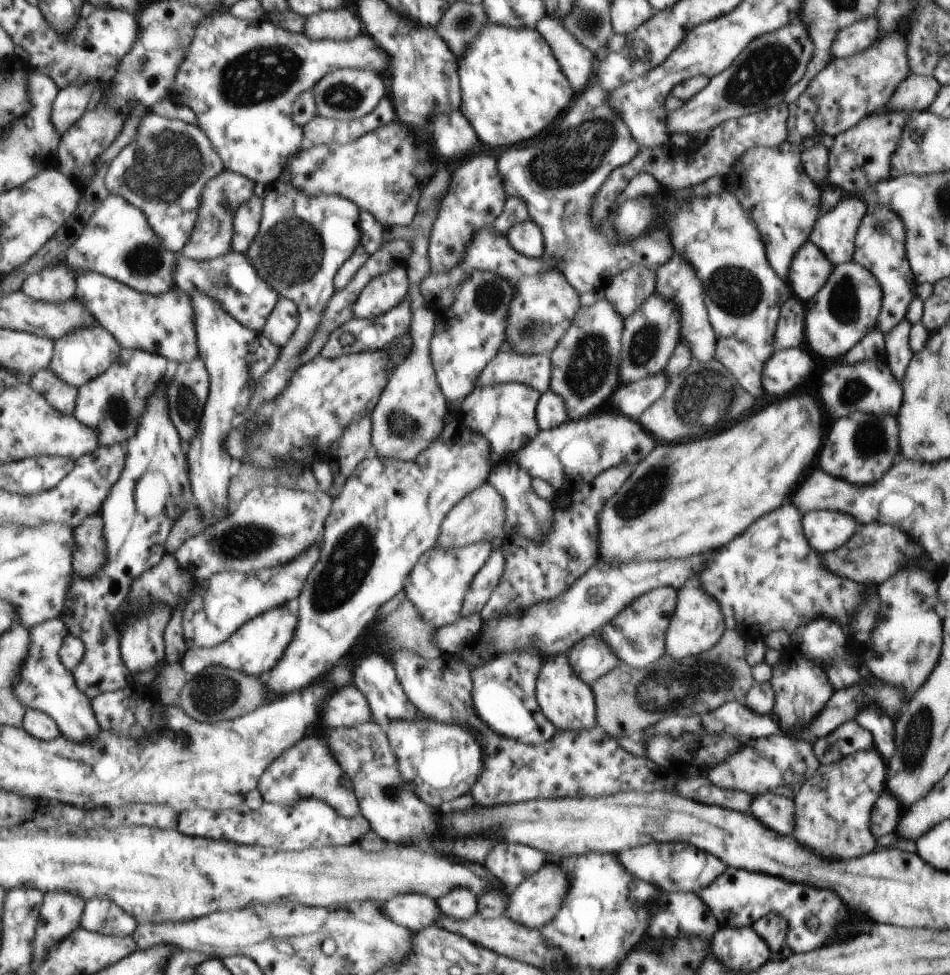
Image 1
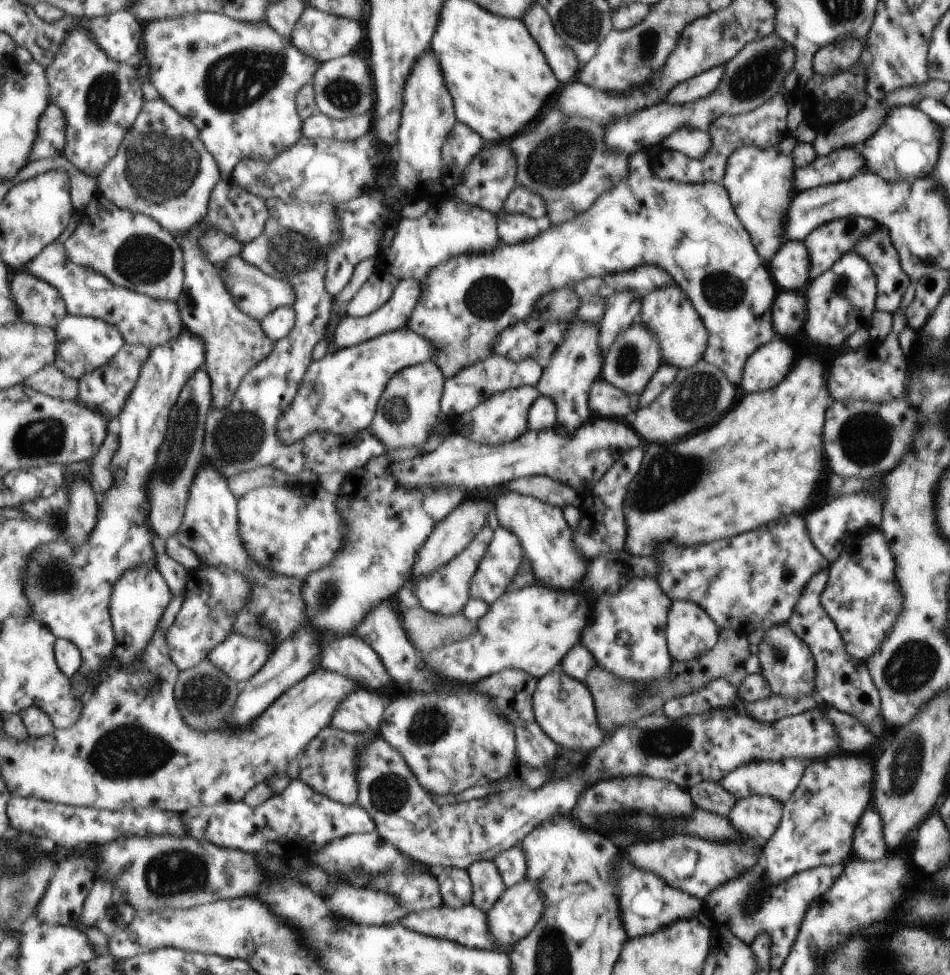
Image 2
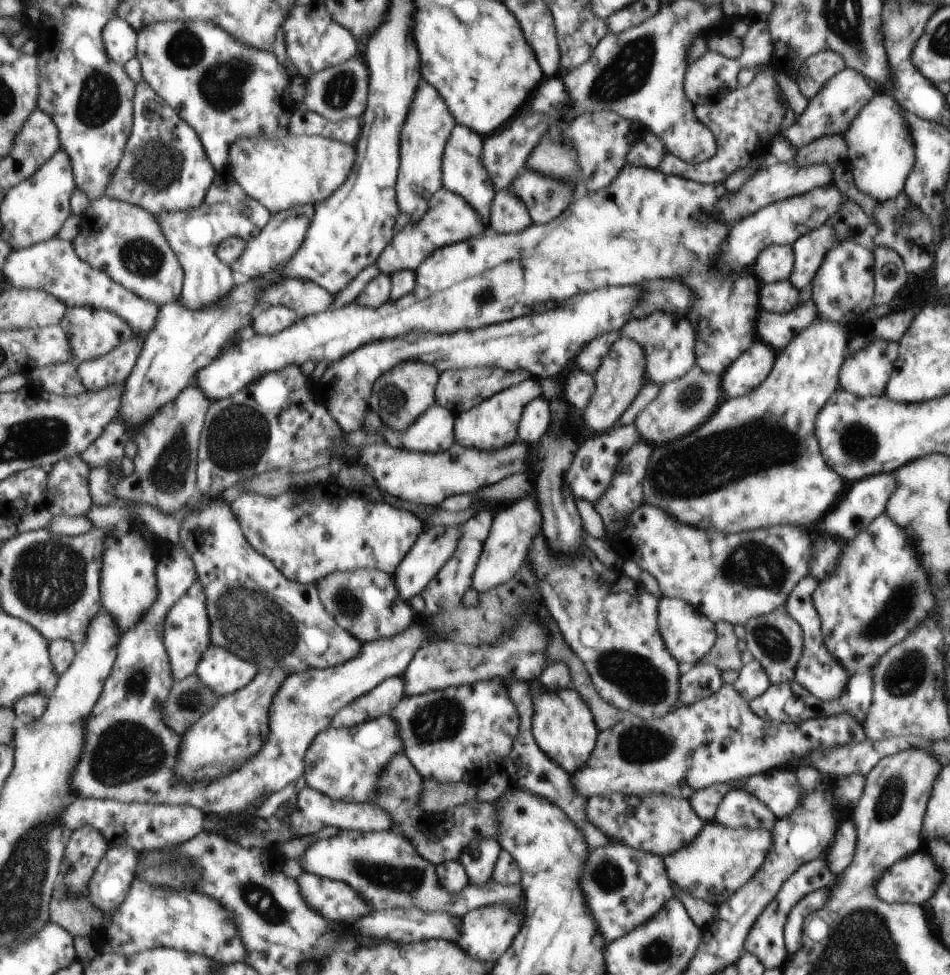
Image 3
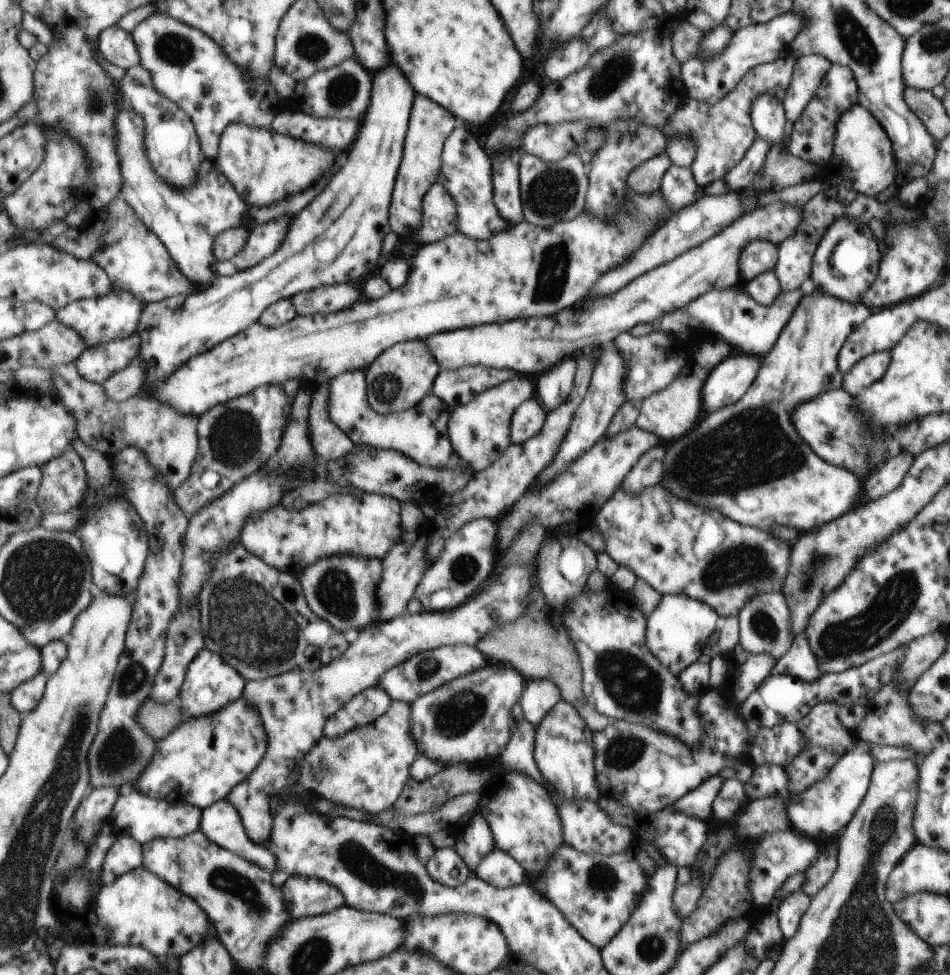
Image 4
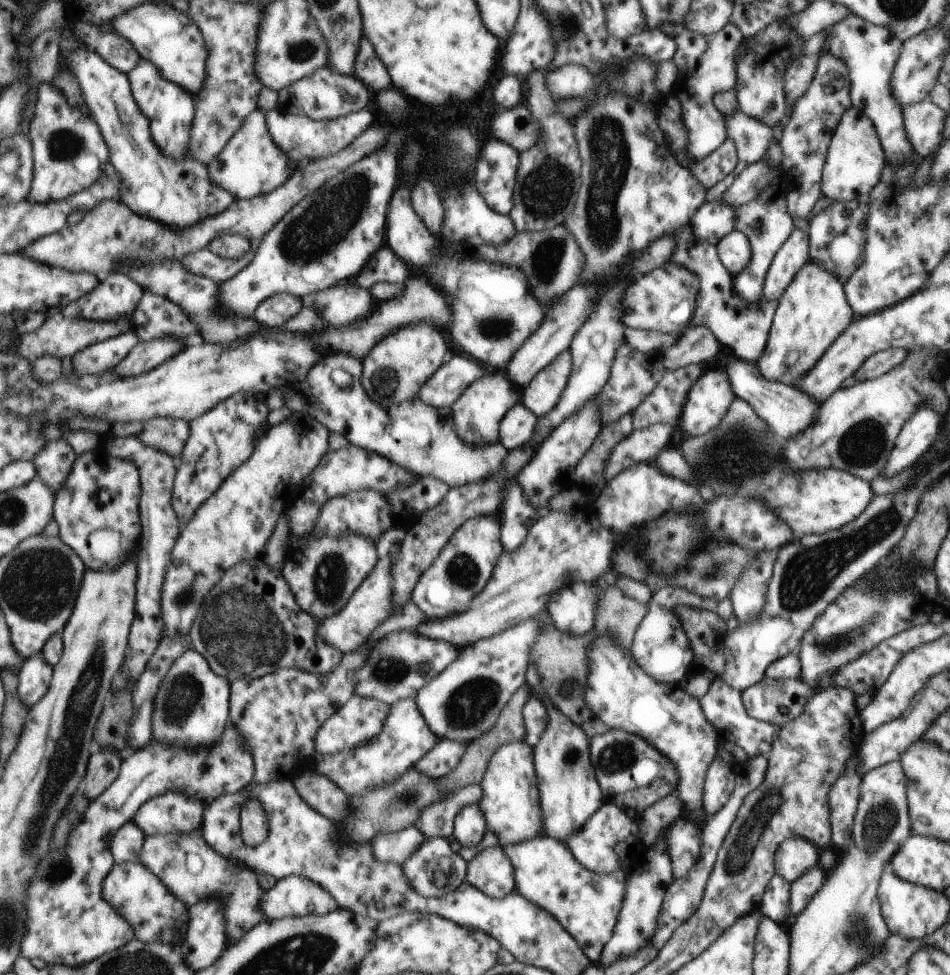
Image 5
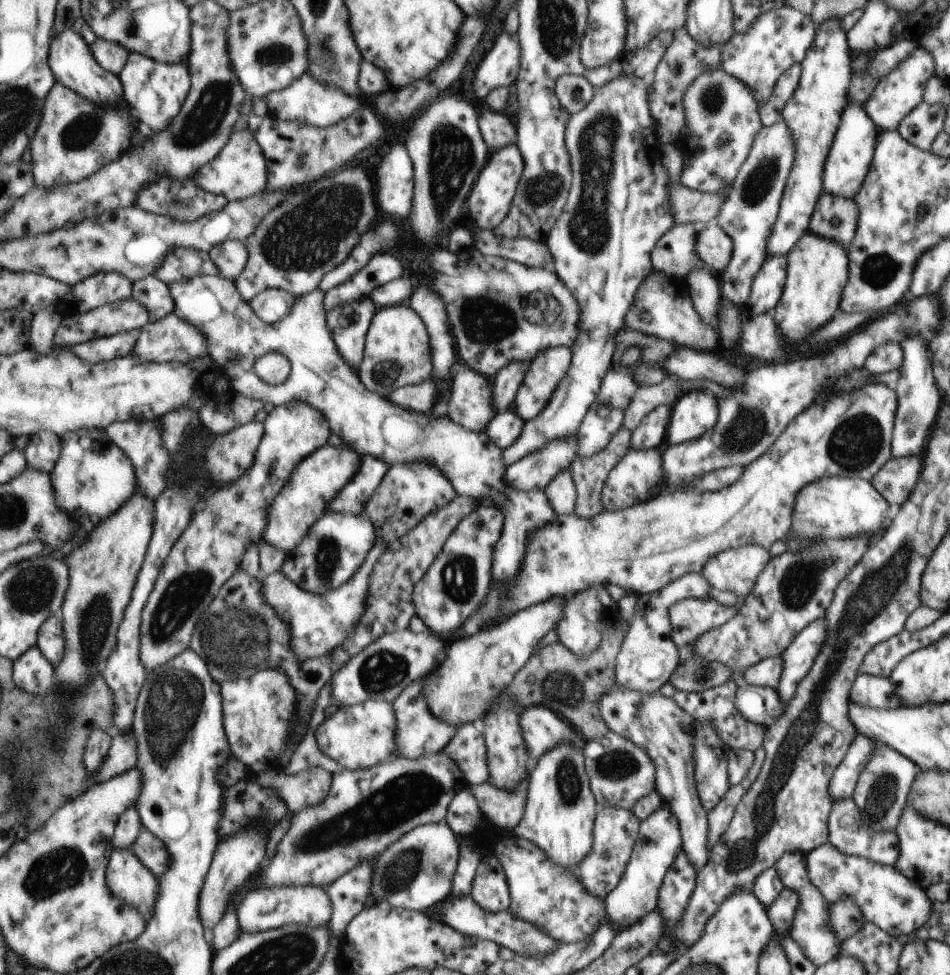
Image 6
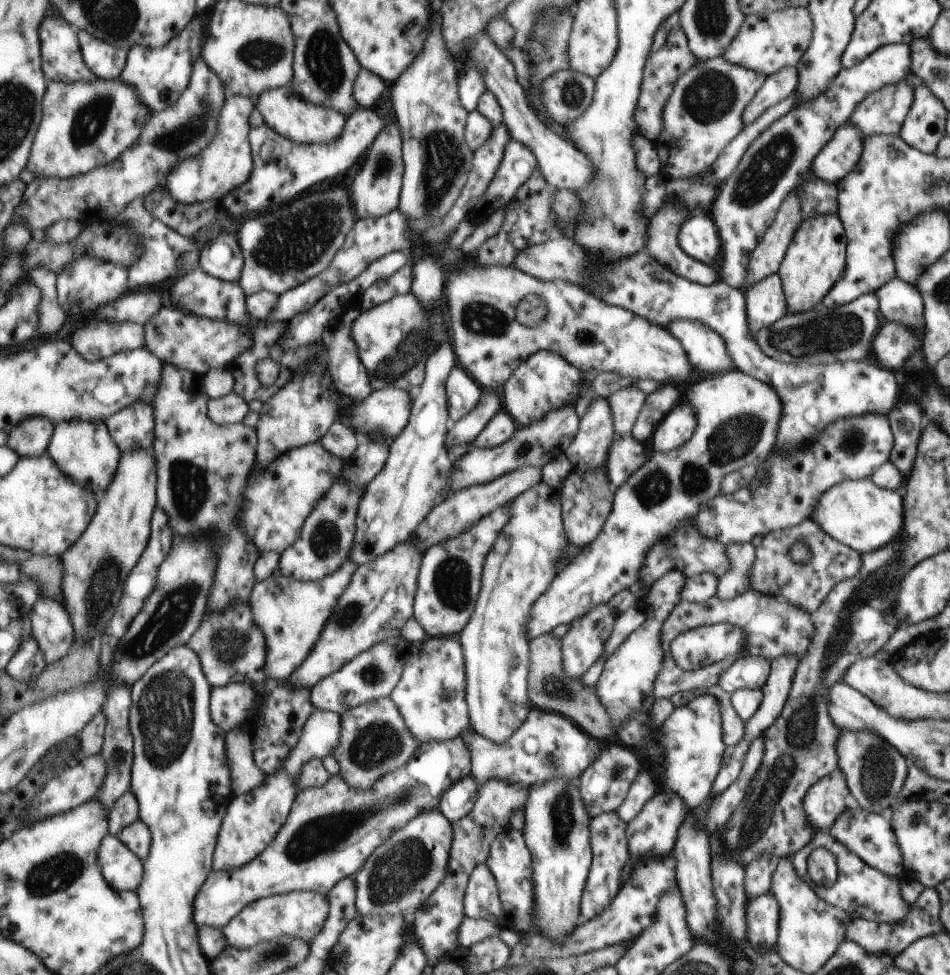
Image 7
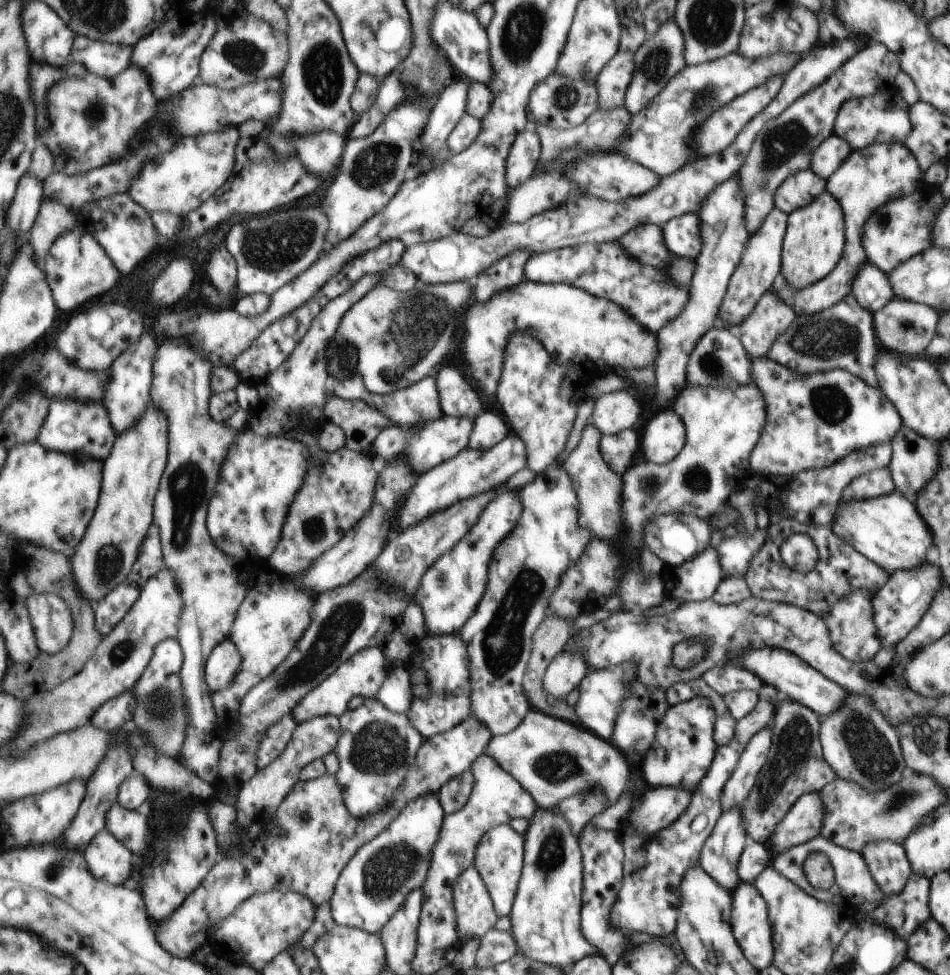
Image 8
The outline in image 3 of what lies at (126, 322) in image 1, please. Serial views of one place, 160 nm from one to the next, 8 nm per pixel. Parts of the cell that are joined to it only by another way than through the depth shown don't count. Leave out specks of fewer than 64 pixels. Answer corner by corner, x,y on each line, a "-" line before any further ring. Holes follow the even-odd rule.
53,237
48,241
29,248
18,251
14,250
4,266
4,275
6,276
6,288
13,286
35,290
45,289
49,294
52,294
61,302
65,303
68,308
93,307
94,309
103,309
118,314
127,322
127,324
129,324
129,326
131,326
135,336
141,337
144,342
155,328
155,325
158,324
158,316
161,308
159,305
127,290
122,284
115,282
105,271
91,266
78,255
77,251
75,251
72,240
68,241

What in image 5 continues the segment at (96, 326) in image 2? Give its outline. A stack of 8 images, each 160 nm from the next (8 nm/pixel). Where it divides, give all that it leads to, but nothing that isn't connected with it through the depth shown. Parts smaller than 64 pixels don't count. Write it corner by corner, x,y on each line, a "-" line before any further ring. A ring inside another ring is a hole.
111,273
99,286
75,302
69,302
60,313
67,318
91,321
119,321
132,316
142,301
144,288
129,275

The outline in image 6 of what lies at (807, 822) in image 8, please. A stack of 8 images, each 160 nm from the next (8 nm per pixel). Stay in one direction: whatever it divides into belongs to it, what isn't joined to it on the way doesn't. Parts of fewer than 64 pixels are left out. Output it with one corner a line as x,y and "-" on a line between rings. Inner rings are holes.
858,733
851,744
845,759
834,770
830,778
828,793
832,802
851,796
857,777
865,765
871,761
877,742
867,735

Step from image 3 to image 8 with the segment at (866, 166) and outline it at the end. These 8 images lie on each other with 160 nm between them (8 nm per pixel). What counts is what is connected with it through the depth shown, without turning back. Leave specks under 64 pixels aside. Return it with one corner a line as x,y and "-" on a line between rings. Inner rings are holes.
831,134
814,150
809,169
827,180
841,168
851,151
852,148
842,138

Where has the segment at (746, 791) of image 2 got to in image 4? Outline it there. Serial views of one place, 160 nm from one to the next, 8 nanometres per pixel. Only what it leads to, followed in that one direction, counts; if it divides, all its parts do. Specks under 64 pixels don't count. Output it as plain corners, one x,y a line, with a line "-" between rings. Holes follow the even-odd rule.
859,741
854,744
853,749
838,758
833,768
822,778
823,782
817,782
817,786
811,785
798,796
786,798
786,814
790,828
814,839
822,834
825,834
825,837
839,835
865,796
874,763
867,743

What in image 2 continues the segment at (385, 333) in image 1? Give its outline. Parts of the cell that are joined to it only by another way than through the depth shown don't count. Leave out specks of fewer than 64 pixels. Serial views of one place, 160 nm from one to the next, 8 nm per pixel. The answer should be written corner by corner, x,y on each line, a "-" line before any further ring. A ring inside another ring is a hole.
400,279
394,286
391,296
383,303
379,310
373,311
366,317
354,317
346,314
339,320
339,324
335,328
332,338
332,350
338,351
339,349
343,350
359,346
382,334
406,327
407,319
416,301
419,300
420,288
421,286
419,286
418,282
413,279

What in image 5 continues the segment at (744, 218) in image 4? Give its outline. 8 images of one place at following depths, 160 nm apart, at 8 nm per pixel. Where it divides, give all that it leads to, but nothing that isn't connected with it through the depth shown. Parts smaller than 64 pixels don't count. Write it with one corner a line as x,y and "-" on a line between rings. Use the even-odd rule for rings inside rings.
667,262
667,266
661,266
659,270
653,270
651,274
641,276
639,280
630,282
623,298
623,310
625,310
625,328
641,329
644,331
657,330
672,335
681,332
681,328
687,328
689,318
693,314
695,302
693,296
697,294
697,276
689,270
679,268
673,262

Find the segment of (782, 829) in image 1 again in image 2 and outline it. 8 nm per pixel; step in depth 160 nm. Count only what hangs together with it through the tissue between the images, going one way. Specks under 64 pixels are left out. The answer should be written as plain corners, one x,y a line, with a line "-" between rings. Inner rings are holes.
767,795
737,799
727,818
740,834
765,844
782,818
782,803

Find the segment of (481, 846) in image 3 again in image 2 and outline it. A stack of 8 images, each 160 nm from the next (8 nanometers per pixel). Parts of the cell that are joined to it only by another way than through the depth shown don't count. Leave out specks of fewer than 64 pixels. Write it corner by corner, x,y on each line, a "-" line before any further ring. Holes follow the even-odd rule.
492,860
475,861
467,870
473,883
471,904
482,911
488,911
506,888
495,864

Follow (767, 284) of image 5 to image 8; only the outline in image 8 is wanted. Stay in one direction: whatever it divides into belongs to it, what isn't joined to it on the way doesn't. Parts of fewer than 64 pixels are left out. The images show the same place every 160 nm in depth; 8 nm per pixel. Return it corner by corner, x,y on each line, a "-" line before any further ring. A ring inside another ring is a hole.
771,289
763,294
735,332
747,355
766,357
771,344
791,326
795,318
797,314
794,310

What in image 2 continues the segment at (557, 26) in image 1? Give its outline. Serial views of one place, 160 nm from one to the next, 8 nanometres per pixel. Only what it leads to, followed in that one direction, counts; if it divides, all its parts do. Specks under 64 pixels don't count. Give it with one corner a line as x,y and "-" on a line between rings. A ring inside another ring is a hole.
535,2
521,21
526,25
534,41
542,48
551,70
555,70
555,78
563,86
569,84
575,78
579,66
578,57
554,29
553,20
543,7

